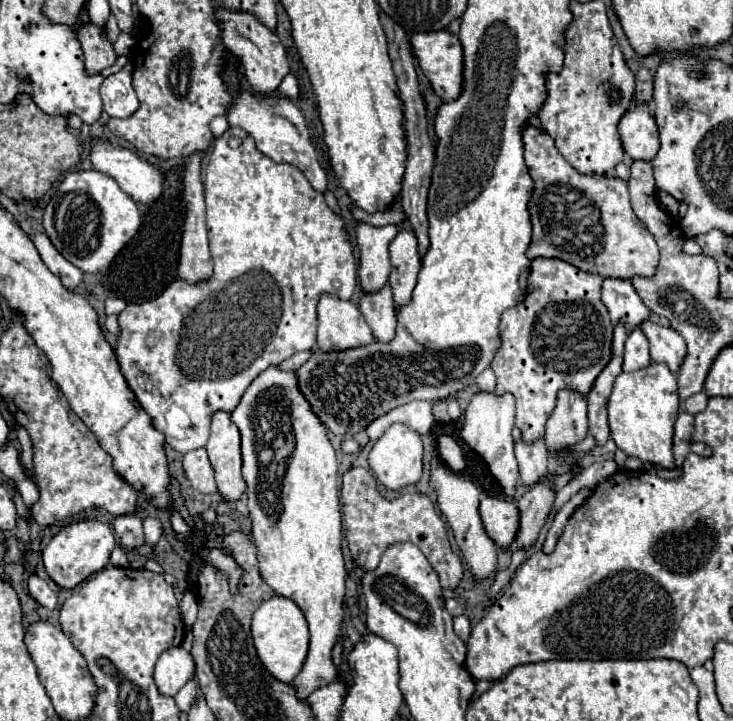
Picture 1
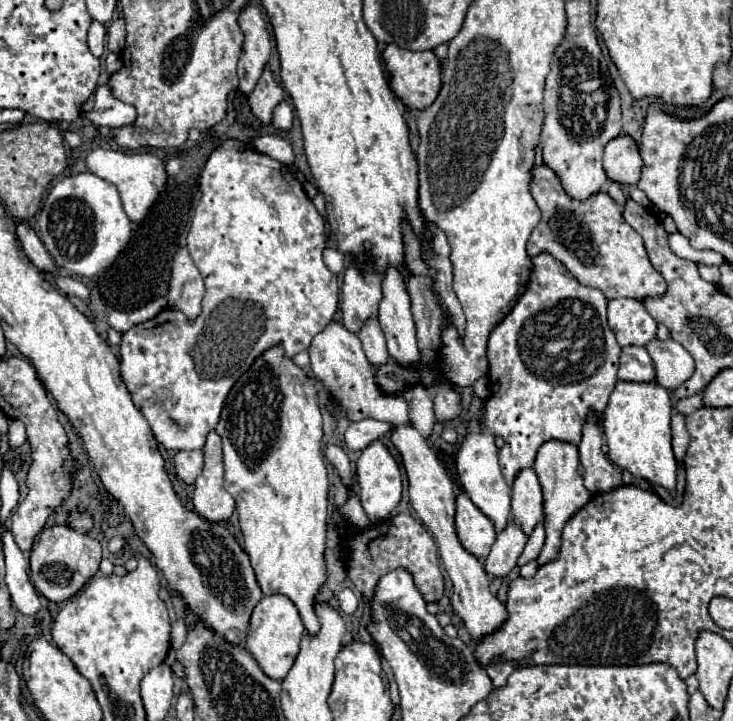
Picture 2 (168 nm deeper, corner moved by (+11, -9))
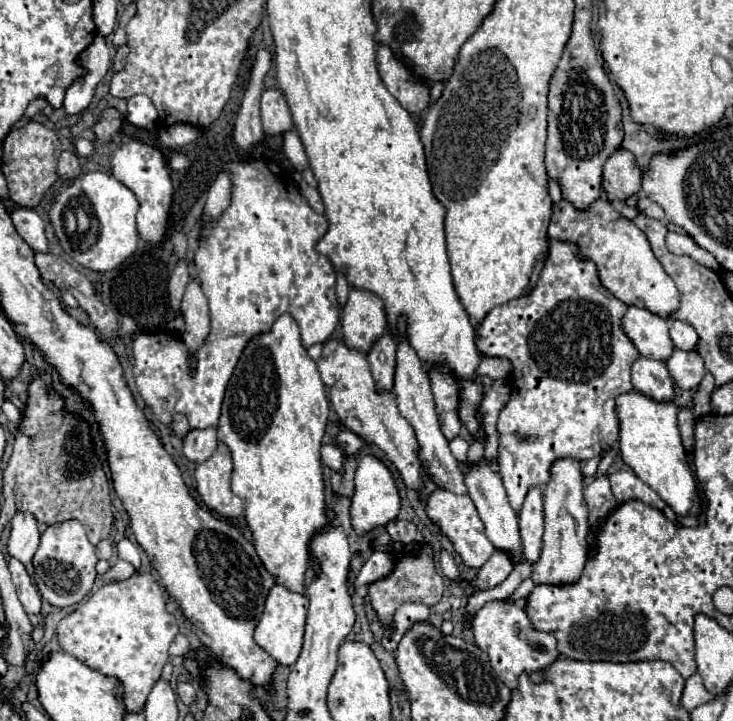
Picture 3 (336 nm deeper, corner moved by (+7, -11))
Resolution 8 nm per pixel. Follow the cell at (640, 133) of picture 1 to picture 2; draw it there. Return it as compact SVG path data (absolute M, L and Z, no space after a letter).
M617 135L605 145L603 155L603 167L607 171L607 177L621 183L621 185L635 185L641 177L641 153L633 137Z

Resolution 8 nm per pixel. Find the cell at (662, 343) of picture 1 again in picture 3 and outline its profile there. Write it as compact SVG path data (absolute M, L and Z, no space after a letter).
M675 349L673 355L667 359L667 369L671 377L675 379L677 387L681 389L695 389L699 387L703 375L705 375L705 363L697 355L697 351L681 351Z

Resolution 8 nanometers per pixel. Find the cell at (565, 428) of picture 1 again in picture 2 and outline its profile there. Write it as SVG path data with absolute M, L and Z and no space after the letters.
M549 439L537 451L533 469L535 469L535 473L537 473L539 481L541 481L541 487L543 487L545 531L547 531L545 545L543 545L541 555L537 559L539 565L545 565L547 561L551 561L551 559L557 557L559 545L561 545L561 529L563 529L563 525L591 499L591 493L585 489L583 477L577 473L577 467L579 467L579 453L577 453L577 447L573 443Z

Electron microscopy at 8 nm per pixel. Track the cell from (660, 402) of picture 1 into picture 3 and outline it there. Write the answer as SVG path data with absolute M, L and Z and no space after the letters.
M639 391L623 393L617 397L617 415L621 421L619 451L623 461L645 481L659 497L681 517L701 515L701 495L687 461L687 453L681 445L677 429L677 405L673 401L659 403L645 397Z

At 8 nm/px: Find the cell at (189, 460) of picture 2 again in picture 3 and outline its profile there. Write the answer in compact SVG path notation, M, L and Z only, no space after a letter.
M213 427L207 429L191 429L185 437L185 445L183 445L183 453L189 461L197 461L203 463L205 459L209 459L213 455L213 451L217 449L217 435Z

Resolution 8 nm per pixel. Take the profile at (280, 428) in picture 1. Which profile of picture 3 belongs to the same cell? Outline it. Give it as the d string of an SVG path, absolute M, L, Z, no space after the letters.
M279 315L267 333L253 337L229 379L223 409L217 425L217 439L223 441L233 455L231 491L245 501L245 519L253 531L255 549L265 569L277 583L291 591L303 593L303 577L309 563L309 541L327 523L325 517L325 483L321 471L321 439L329 417L329 401L325 385L317 371L317 363L301 345L301 335L295 319Z

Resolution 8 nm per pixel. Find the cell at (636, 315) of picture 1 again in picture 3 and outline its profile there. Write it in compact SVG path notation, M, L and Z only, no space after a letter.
M629 307L623 317L623 329L643 357L665 361L675 349L669 337L669 323L647 309Z

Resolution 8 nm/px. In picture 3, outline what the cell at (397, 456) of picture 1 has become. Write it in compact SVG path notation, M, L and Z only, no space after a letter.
M365 455L355 471L355 493L351 497L351 525L355 533L365 535L375 527L385 527L389 521L397 517L397 513L399 513L399 495L389 469L373 455Z

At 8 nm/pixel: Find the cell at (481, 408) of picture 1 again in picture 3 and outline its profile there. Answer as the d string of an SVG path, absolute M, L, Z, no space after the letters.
M481 461L477 465L473 465L467 473L465 473L465 483L469 489L469 497L473 499L479 517L485 525L485 535L489 537L489 541L495 545L495 549L505 551L505 555L509 555L509 559L513 559L513 565L517 565L521 561L521 537L519 537L519 527L517 527L517 515L509 505L509 499L505 495L505 487L501 483L501 475L499 475L499 465Z

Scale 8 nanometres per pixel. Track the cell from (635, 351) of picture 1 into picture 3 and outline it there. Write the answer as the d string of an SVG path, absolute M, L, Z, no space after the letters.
M639 357L633 363L633 387L637 391L645 391L645 395L653 395L653 399L673 399L673 395L675 395L673 379L671 379L665 363L655 361L655 359L645 359L645 357Z

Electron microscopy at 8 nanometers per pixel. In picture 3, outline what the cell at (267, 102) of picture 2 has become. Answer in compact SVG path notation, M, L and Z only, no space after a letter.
M267 89L261 99L261 121L265 135L283 135L293 129L289 105L281 91Z

